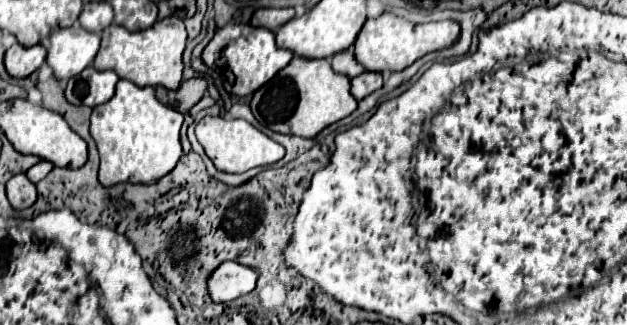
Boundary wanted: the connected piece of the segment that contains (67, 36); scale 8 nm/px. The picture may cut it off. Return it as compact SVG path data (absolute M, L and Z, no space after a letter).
M76 22L70 28L54 30L50 42L46 62L58 80L68 80L92 64L100 48L100 34L88 32Z

